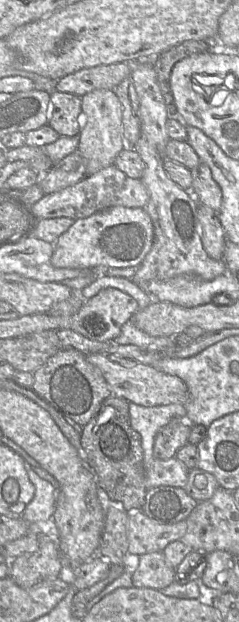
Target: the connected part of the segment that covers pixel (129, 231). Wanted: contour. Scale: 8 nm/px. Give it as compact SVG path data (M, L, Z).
M115 206L77 219L54 243L51 264L55 268L93 270L98 266L140 266L154 242L154 226L144 208Z

